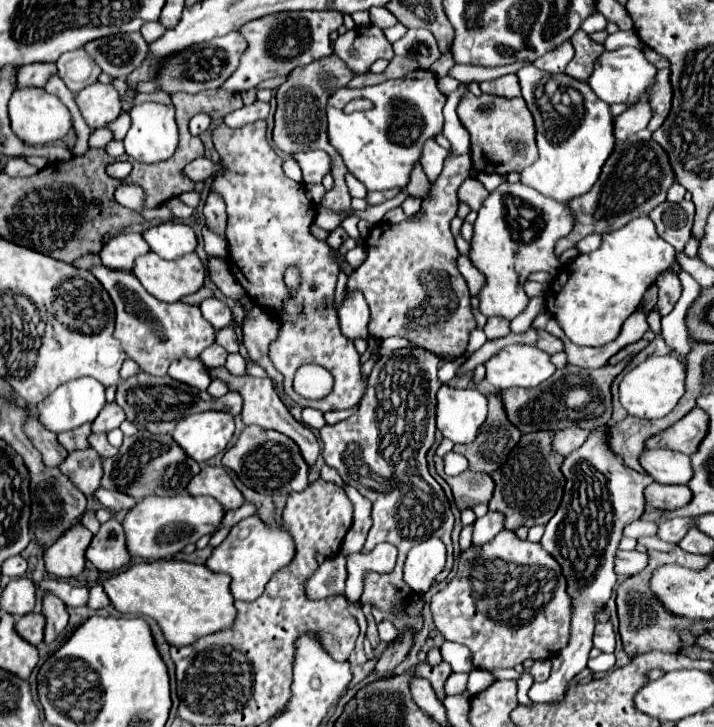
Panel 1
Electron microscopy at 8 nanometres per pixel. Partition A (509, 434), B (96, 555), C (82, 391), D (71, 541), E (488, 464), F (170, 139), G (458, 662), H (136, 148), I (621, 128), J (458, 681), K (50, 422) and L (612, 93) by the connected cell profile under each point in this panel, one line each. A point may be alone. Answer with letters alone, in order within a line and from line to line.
A E
B
C K
D
F H
G
I
J
L

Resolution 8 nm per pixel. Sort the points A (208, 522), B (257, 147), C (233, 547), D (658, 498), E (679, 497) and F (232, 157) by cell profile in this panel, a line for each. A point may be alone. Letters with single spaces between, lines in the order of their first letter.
A
B F
C
D E

